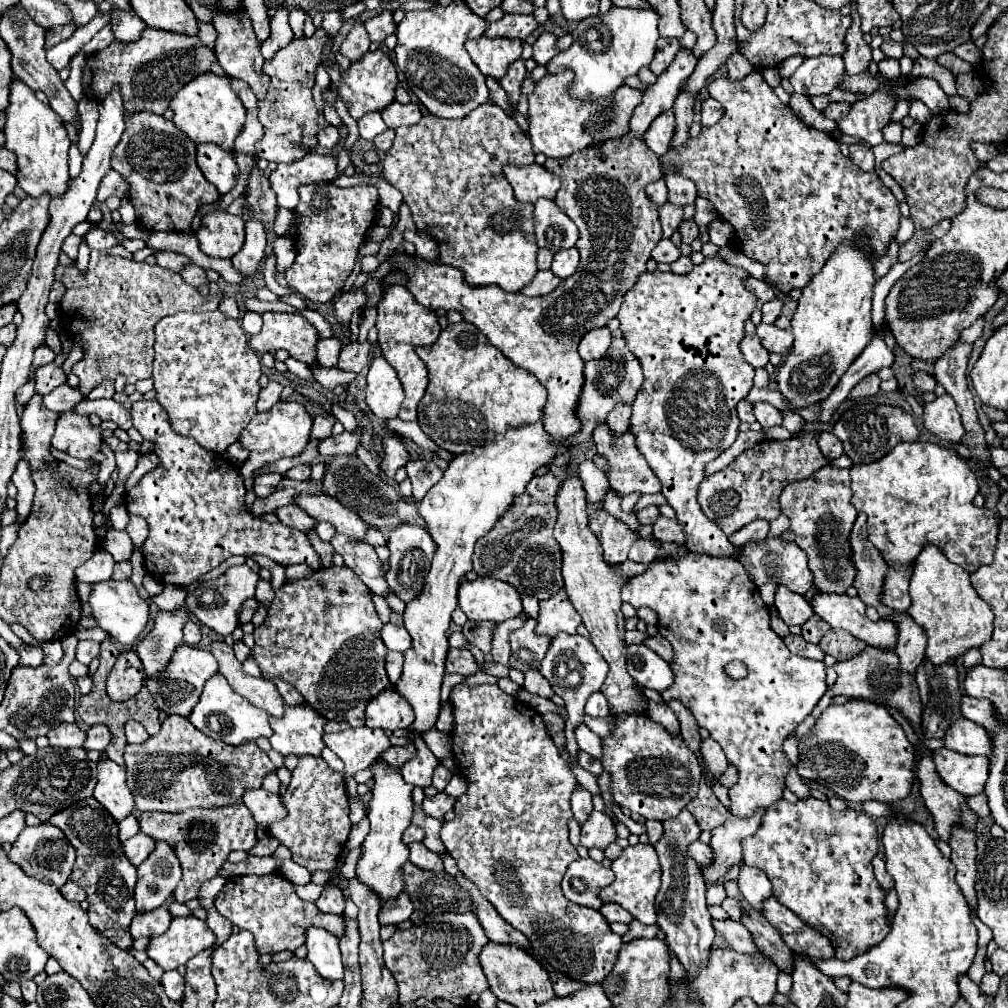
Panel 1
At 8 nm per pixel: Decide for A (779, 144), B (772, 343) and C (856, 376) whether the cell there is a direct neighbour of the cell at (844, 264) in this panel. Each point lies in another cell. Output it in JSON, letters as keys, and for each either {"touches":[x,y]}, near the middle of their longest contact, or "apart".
{"A":{"touches":[831,256]},"B":{"touches":[792,342]},"C":{"touches":[846,370]}}

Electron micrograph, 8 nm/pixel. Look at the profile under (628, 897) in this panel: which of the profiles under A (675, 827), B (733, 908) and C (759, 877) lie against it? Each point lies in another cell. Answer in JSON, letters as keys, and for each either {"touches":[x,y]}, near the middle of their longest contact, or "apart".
{"A":{"touches":[660,882]},"B":"apart","C":"apart"}

